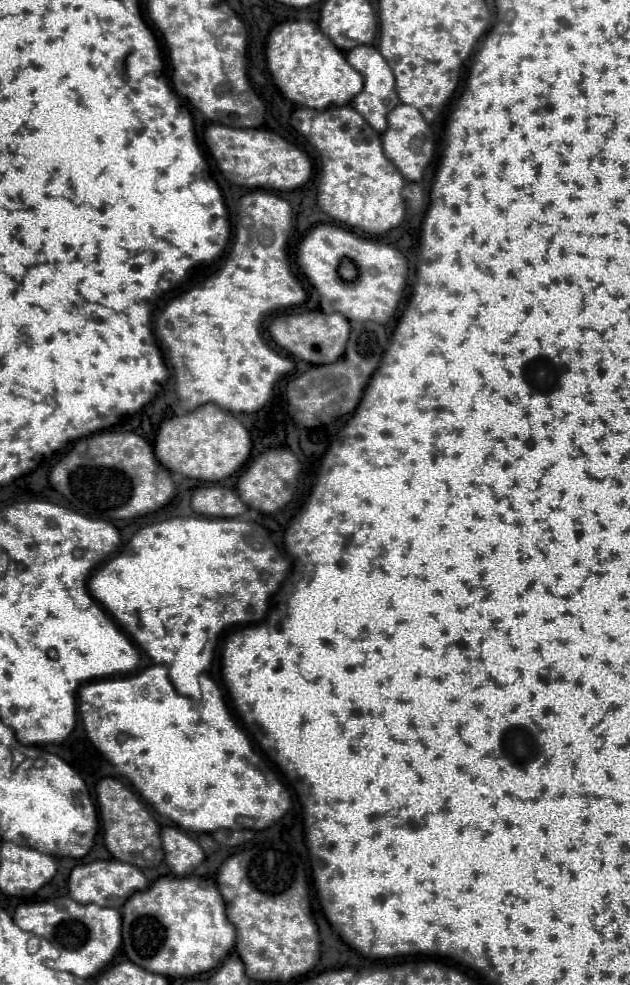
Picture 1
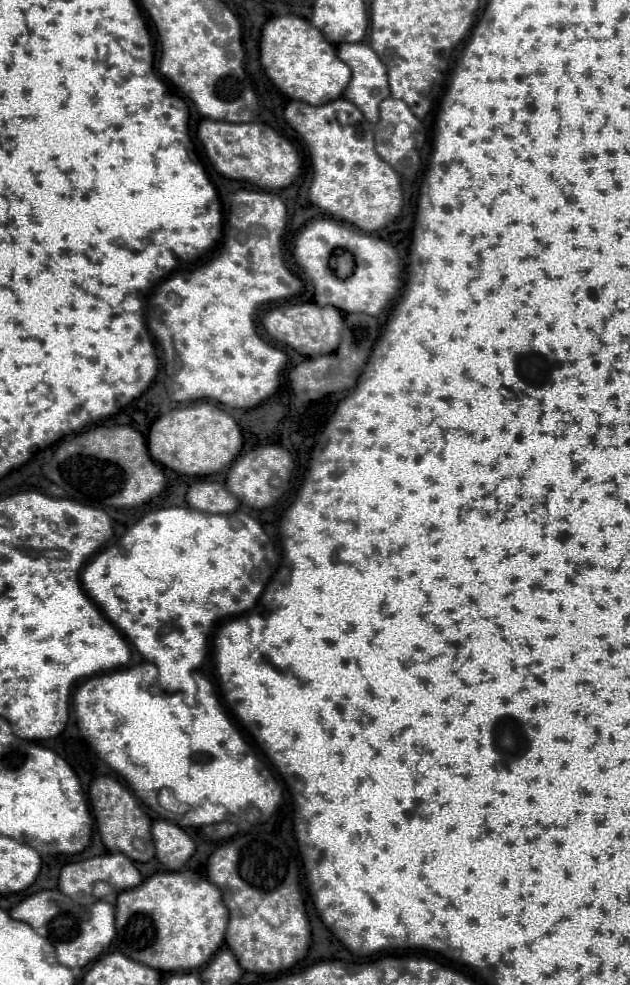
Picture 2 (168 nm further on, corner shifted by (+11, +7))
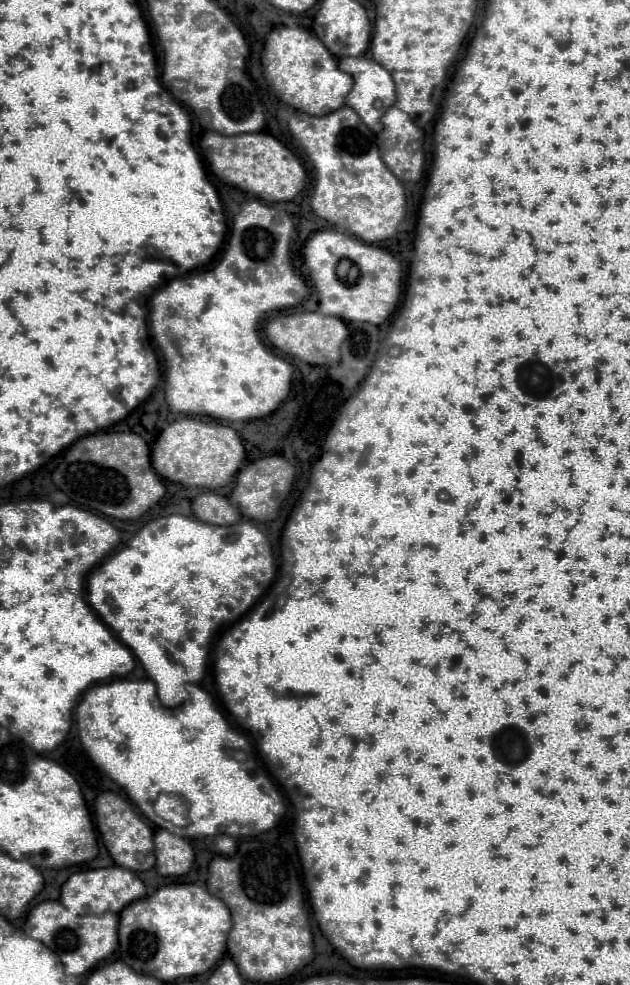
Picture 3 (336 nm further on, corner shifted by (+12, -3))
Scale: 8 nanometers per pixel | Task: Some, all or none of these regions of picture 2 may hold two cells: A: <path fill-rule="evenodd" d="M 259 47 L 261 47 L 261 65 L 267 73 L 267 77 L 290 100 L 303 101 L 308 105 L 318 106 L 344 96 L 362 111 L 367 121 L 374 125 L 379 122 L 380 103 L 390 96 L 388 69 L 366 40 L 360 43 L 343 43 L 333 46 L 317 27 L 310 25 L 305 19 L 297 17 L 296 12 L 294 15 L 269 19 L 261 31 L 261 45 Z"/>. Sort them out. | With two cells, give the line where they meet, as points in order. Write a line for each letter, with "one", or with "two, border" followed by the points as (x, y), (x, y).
A: two, border (336, 46), (337, 55), (349, 67), (350, 73), (349, 80), (344, 88), (344, 95)

